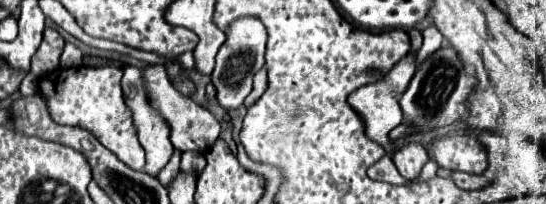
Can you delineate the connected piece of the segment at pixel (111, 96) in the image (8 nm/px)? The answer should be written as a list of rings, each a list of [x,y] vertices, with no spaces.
[[[59,68],[57,76],[65,76],[63,80],[55,82],[45,82],[41,78],[41,88],[47,88],[47,110],[49,116],[57,124],[67,124],[67,126],[79,126],[83,130],[89,130],[105,148],[115,152],[115,156],[133,170],[143,170],[145,166],[145,152],[139,142],[135,128],[131,124],[131,112],[123,102],[123,92],[121,92],[121,68]]]

